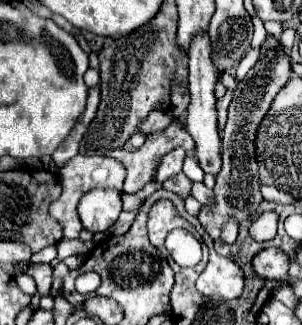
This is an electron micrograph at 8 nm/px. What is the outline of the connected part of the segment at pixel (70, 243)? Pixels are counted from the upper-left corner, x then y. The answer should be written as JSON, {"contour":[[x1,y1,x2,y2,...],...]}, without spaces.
{"contour":[[80,239,61,240,59,244,60,245,57,245,57,258,50,263,52,268,55,268,57,264,66,257,72,255,89,255,94,248,93,241,83,242]]}

